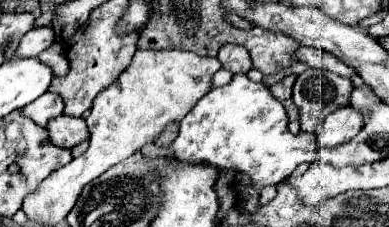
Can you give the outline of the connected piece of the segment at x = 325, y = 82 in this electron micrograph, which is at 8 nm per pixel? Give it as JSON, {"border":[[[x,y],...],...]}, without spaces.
{"border":[[[306,69],[296,77],[292,87],[294,105],[300,109],[300,127],[316,133],[316,127],[340,107],[348,105],[352,81],[328,71]]]}

